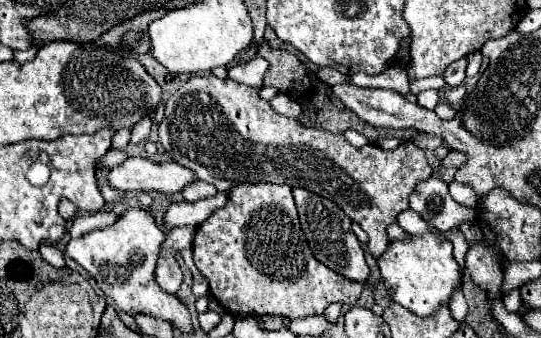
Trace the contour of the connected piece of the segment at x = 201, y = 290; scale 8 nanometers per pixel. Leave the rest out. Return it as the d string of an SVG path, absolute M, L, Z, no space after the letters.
M197 271L196 273L192 273L193 282L192 282L192 291L196 298L201 296L208 295L209 286L206 279Z

